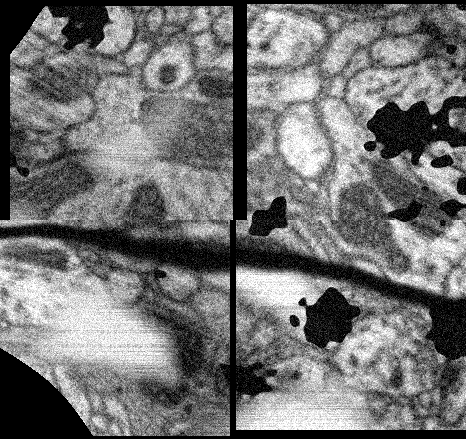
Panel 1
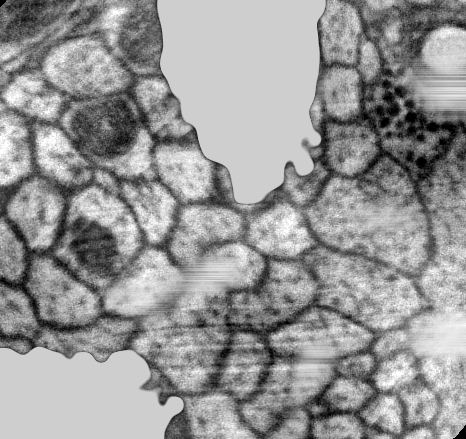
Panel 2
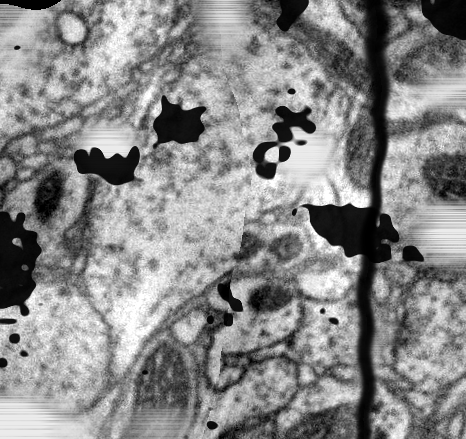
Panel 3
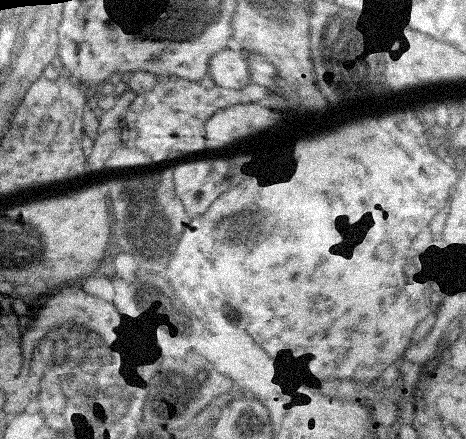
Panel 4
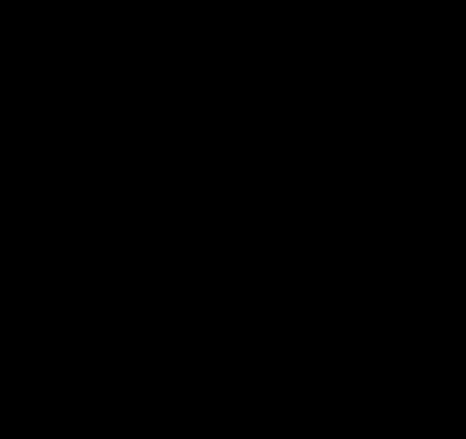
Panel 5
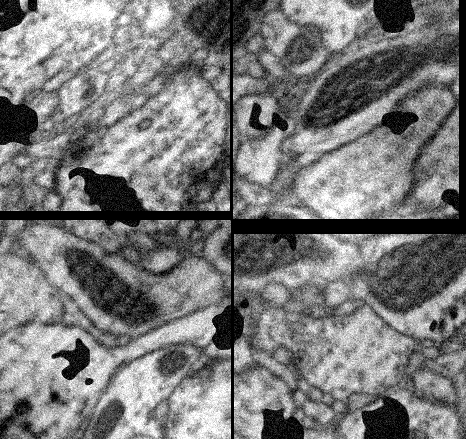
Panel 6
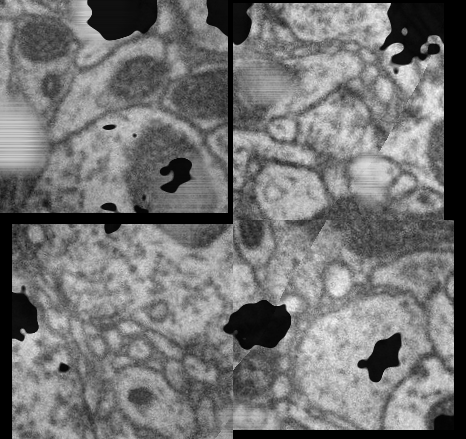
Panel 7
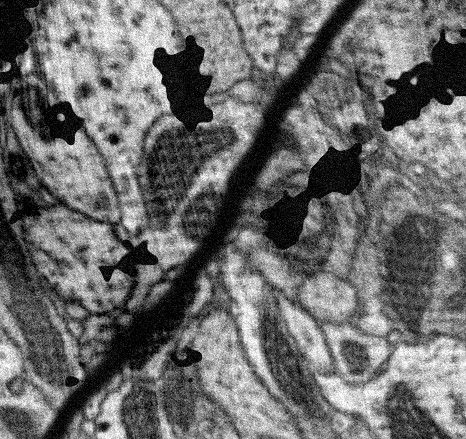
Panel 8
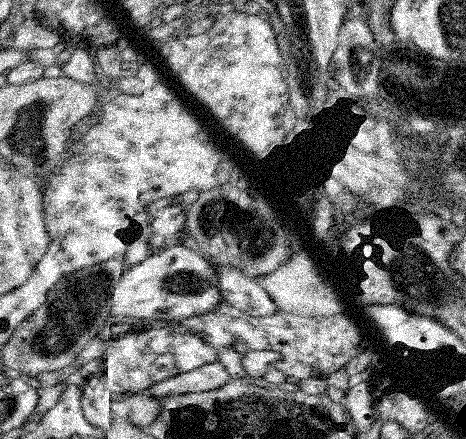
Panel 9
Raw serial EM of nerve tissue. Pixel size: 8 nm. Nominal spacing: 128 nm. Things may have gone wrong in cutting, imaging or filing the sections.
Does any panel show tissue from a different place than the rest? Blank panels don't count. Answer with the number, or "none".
2

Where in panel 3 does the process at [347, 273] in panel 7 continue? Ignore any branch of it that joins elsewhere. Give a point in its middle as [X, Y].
[187, 332]

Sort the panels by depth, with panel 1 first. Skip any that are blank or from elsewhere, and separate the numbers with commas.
1, 8, 6, 9, 3, 4, 7

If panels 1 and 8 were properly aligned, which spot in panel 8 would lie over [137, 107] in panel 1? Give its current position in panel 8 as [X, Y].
[184, 427]

